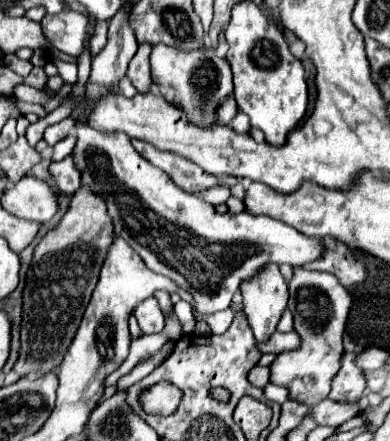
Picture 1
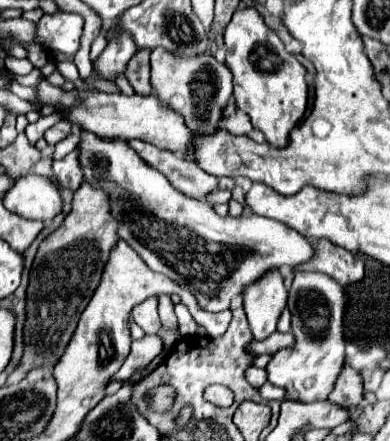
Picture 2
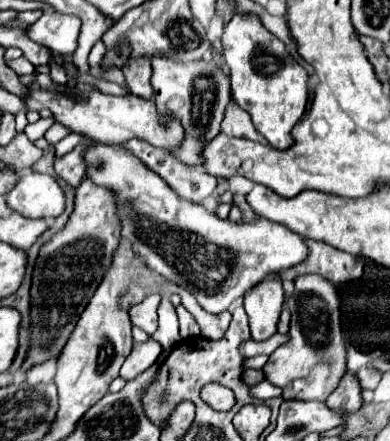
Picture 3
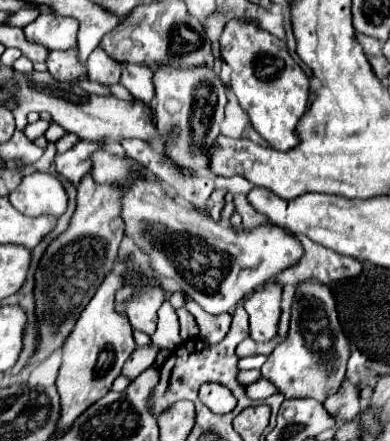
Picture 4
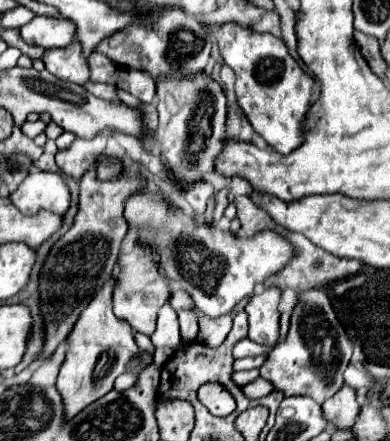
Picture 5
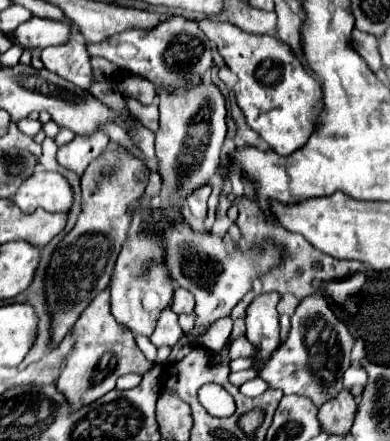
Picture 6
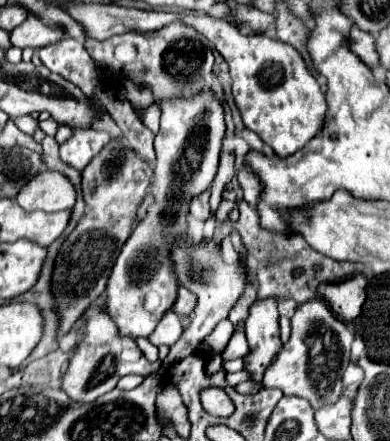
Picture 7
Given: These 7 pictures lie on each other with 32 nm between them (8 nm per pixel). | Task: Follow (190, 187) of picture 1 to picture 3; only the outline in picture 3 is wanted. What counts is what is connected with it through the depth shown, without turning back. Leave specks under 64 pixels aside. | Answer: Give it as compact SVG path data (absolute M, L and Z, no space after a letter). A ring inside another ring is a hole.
M128 140L124 142L124 148L142 160L152 172L164 176L166 184L172 186L172 190L176 190L176 194L184 200L202 204L204 198L208 198L216 188L214 176L206 174L200 168L182 164L168 150L156 148L144 140Z

